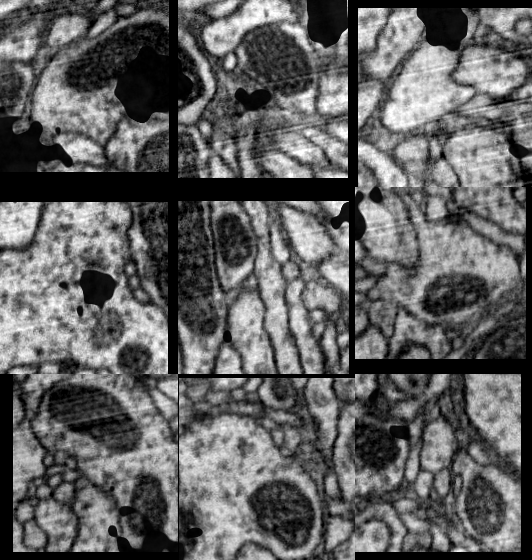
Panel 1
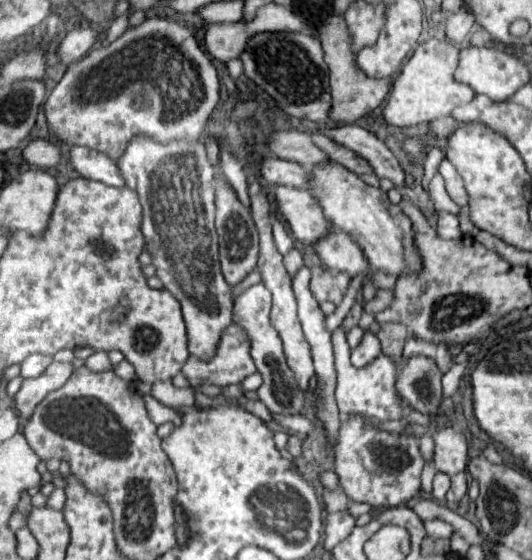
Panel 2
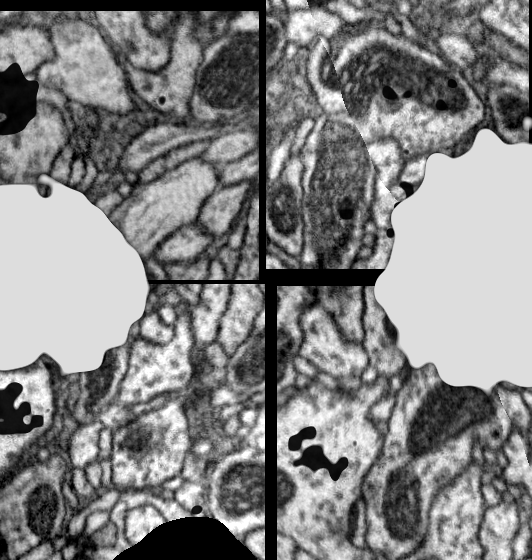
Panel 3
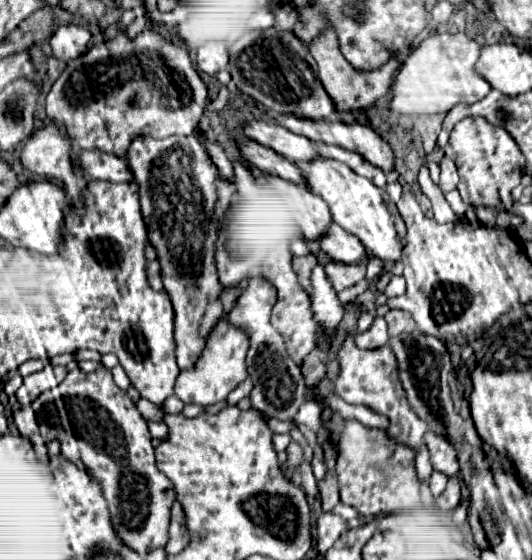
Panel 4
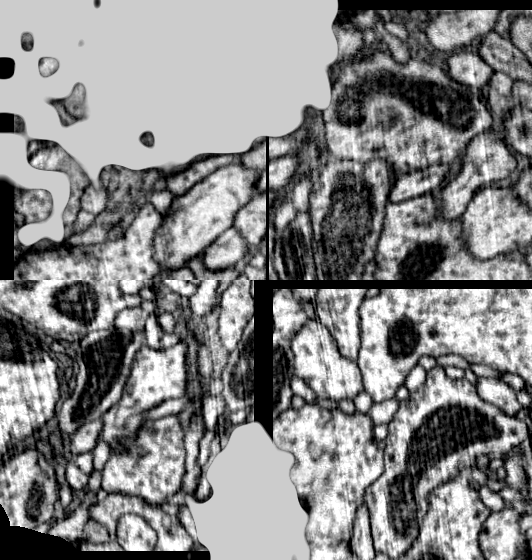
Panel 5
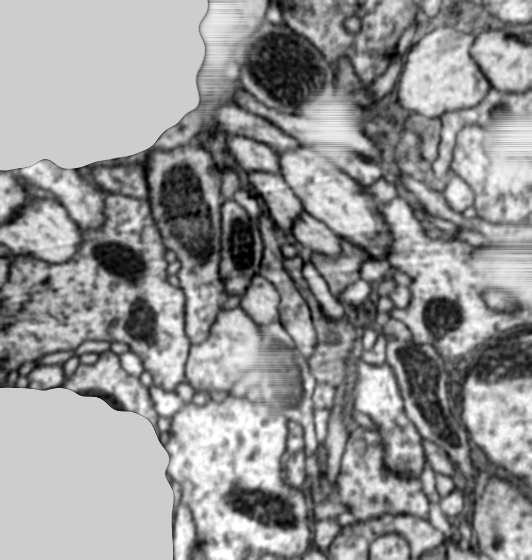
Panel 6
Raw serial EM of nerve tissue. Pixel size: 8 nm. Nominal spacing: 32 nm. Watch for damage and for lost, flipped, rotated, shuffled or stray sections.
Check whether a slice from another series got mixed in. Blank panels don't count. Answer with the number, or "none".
none

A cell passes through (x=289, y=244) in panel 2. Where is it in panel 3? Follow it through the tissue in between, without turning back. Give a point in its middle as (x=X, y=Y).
(x=235, y=238)

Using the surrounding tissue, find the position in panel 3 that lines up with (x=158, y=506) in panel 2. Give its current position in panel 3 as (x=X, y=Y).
(x=382, y=506)

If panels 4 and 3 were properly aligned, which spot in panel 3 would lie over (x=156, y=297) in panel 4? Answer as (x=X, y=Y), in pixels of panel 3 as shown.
(x=363, y=263)

